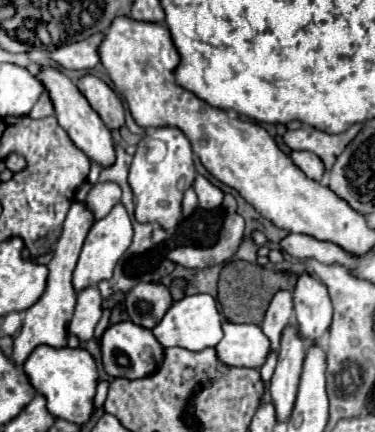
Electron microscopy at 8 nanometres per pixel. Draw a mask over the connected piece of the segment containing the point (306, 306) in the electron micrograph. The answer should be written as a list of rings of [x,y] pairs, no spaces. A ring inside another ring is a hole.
[[[300,273],[294,289],[294,319],[298,335],[310,343],[320,343],[332,323],[328,289],[308,273]]]

